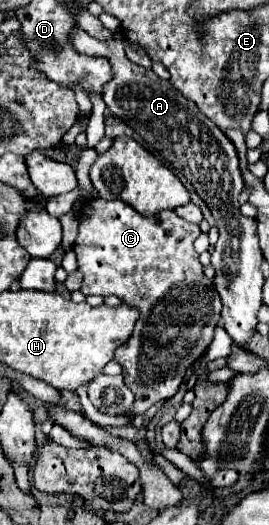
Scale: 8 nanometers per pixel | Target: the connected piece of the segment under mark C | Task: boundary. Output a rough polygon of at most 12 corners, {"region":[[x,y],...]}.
{"region":[[88,200],[82,294],[140,318],[114,358],[128,418],[172,398],[222,300],[174,210]]}

